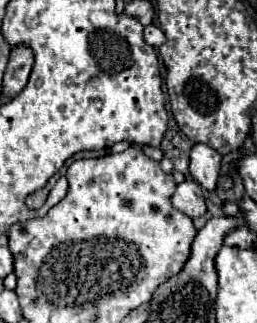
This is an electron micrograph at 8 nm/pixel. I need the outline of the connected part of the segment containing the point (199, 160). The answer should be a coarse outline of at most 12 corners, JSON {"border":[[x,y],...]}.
{"border":[[207,144],[191,148],[189,172],[207,190],[215,190],[215,166],[221,154]]}

